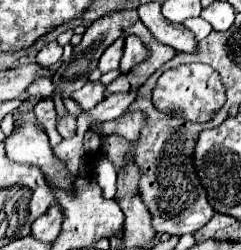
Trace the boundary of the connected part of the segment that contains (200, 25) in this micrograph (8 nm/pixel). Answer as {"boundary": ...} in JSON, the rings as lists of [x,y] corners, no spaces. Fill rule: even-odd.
{"boundary":[[[200,17],[186,19],[186,21],[184,21],[184,27],[186,27],[186,29],[190,29],[198,41],[202,41],[202,39],[212,31],[212,27],[210,27],[204,19],[200,19]]]}

